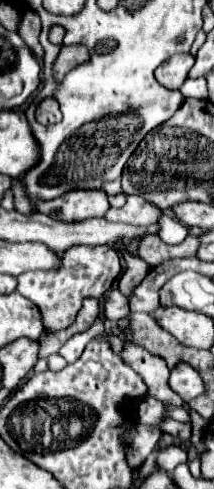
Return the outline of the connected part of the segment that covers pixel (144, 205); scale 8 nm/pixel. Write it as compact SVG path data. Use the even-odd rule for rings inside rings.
M127 196L127 202L123 208L111 208L105 214L105 220L109 222L123 222L133 226L147 226L157 222L161 210L153 204L145 202L141 196Z

